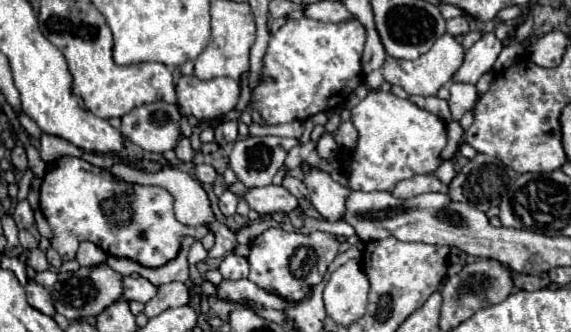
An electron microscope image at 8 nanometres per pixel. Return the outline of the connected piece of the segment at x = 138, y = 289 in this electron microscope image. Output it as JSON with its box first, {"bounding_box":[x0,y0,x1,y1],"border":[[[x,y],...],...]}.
{"bounding_box":[123,277,157,303],"border":[[[123,277],[123,297],[127,301],[147,303],[157,293],[157,287],[143,277]]]}

